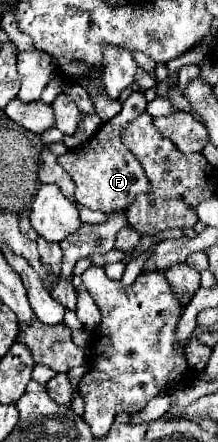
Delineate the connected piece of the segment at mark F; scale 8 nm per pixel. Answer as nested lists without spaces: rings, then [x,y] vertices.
[[[133,92],[125,102],[117,116],[113,116],[109,122],[105,122],[91,140],[87,140],[83,146],[77,146],[69,150],[67,154],[59,156],[57,162],[65,168],[65,172],[75,180],[75,194],[77,202],[89,210],[99,212],[121,212],[127,210],[127,206],[139,196],[139,194],[151,194],[151,182],[145,178],[143,166],[137,162],[137,158],[125,148],[121,142],[121,134],[127,128],[127,124],[141,116],[145,112],[145,96],[143,92]]]

